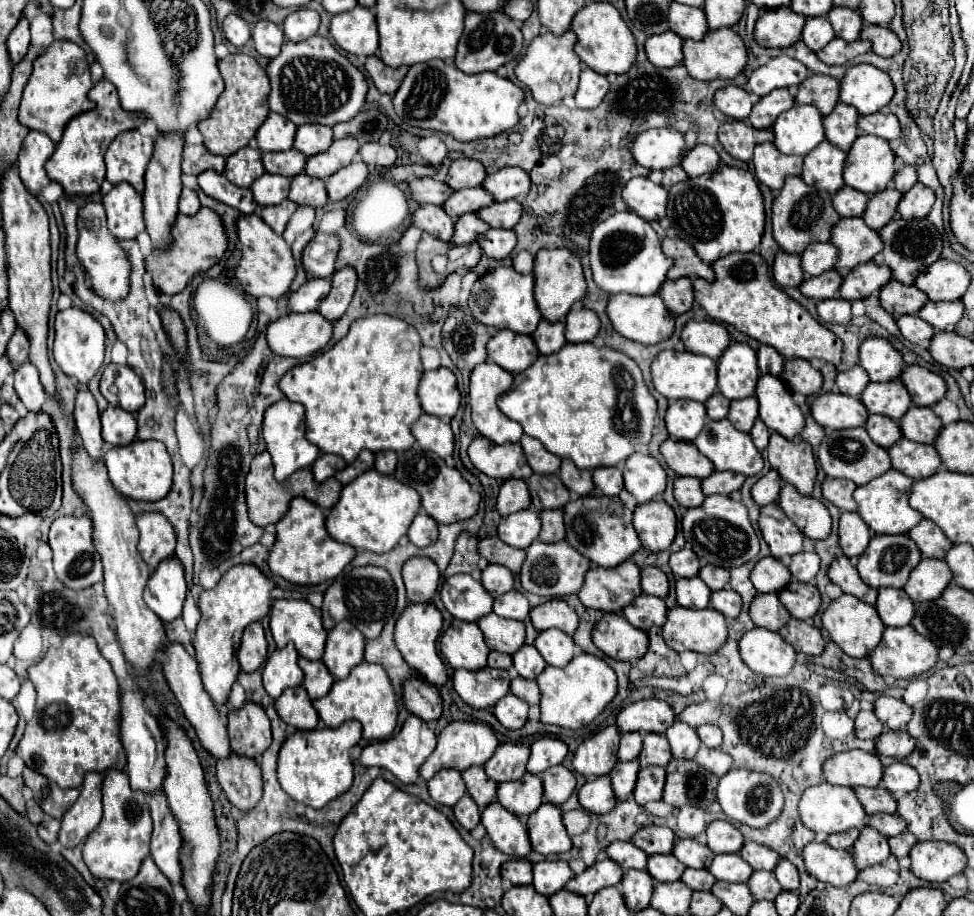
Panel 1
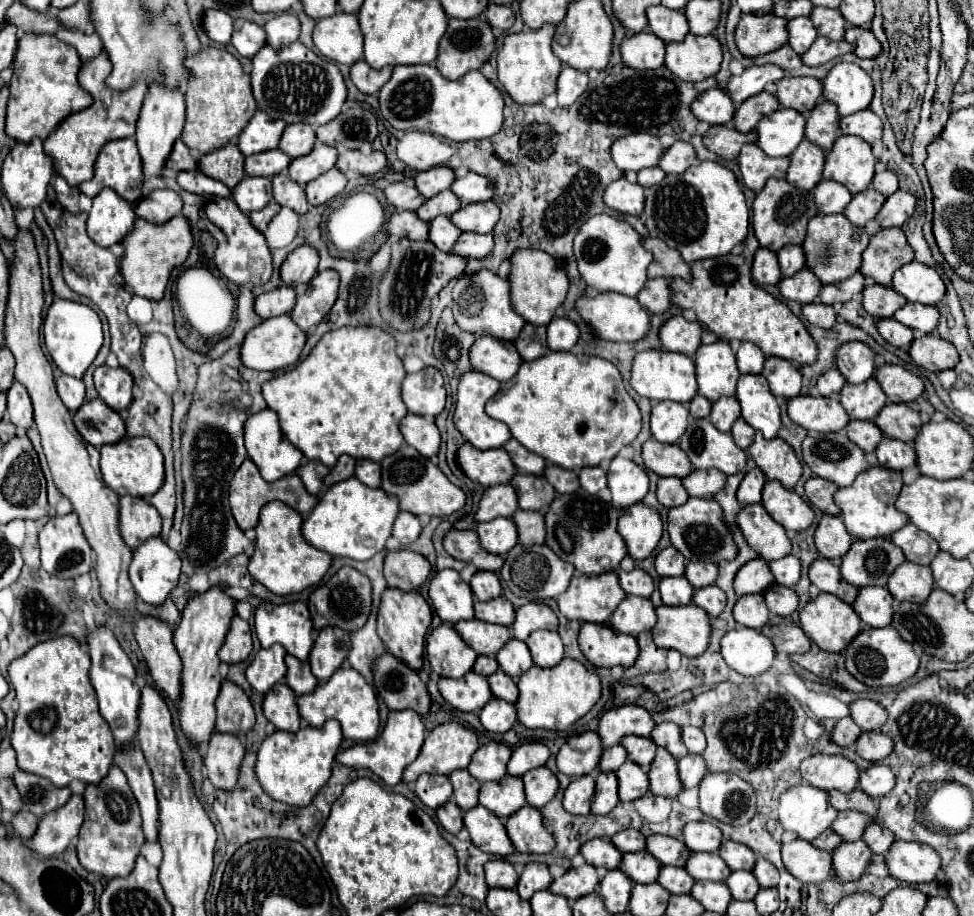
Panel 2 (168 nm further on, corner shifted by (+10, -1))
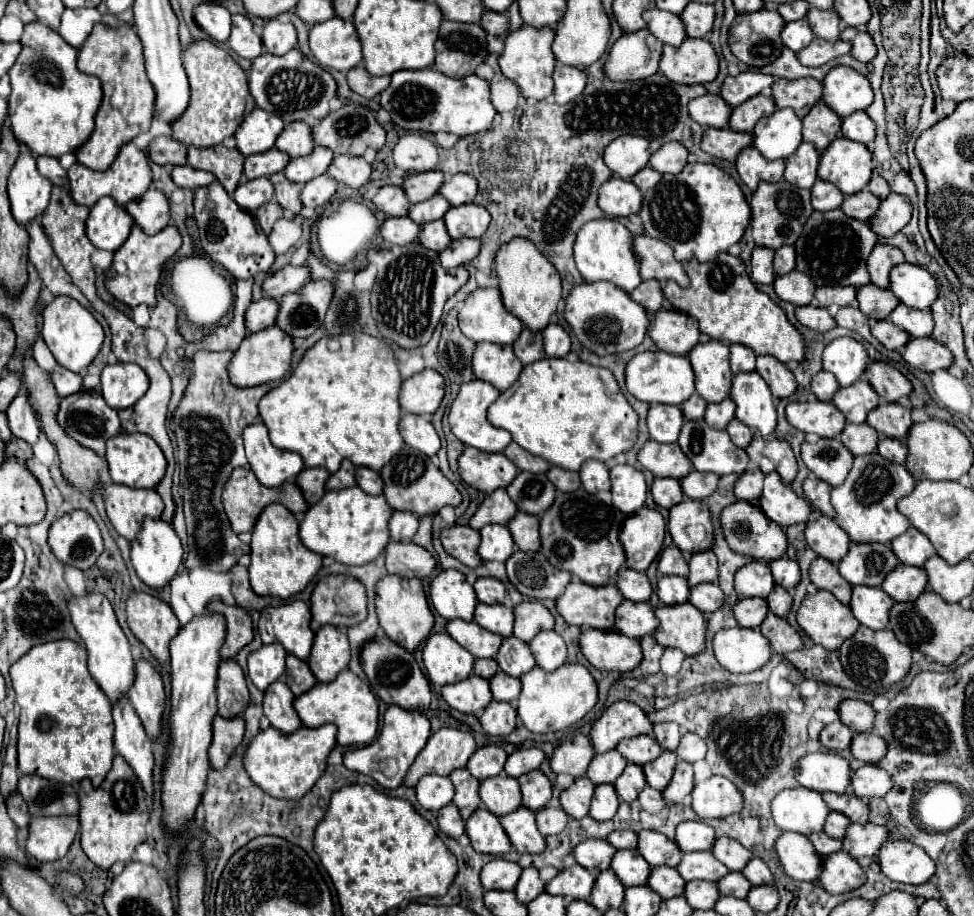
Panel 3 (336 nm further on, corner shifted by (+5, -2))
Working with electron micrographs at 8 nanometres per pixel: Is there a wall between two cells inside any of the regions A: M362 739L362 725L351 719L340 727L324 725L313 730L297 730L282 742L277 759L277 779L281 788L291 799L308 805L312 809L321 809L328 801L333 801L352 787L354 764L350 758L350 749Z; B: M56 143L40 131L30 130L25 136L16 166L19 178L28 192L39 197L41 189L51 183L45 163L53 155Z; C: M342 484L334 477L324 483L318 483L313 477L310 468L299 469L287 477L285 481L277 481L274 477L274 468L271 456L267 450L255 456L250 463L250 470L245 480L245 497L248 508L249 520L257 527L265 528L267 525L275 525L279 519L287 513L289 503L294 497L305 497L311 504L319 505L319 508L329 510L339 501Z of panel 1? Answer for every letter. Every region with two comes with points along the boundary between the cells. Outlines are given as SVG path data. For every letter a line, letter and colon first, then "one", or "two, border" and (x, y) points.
A: one
B: one
C: one

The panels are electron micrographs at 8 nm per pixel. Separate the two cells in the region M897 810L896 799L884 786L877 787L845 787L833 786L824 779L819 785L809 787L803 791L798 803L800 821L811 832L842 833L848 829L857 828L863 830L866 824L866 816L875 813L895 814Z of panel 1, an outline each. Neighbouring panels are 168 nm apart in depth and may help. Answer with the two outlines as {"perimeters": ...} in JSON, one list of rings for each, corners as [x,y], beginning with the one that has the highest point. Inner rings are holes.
{"perimeters":[[[[824,779],[819,785],[814,785],[803,791],[798,803],[798,813],[803,825],[815,833],[822,831],[830,835],[854,828],[863,830],[866,826],[867,812],[865,812],[864,807],[860,804],[859,799],[853,792],[853,788],[833,786]]],[[[884,786],[877,787],[854,787],[853,792],[864,807],[867,816],[875,813],[895,814],[897,810],[896,799]]]]}

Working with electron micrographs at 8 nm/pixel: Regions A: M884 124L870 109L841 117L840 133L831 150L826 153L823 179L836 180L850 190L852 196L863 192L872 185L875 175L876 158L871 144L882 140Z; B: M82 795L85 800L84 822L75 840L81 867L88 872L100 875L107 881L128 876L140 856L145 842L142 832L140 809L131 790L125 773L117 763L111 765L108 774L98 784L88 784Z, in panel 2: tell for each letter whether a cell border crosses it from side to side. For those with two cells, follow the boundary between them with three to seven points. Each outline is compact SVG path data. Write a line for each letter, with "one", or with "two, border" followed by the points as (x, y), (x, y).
A: two, border (841, 134), (851, 134), (860, 137), (870, 145)
B: one

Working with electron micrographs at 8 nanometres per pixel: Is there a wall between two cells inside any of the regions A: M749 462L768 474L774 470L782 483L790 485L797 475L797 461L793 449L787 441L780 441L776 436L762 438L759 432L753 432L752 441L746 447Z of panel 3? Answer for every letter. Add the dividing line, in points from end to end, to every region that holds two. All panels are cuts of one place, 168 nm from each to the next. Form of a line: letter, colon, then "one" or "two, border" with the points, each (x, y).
A: one

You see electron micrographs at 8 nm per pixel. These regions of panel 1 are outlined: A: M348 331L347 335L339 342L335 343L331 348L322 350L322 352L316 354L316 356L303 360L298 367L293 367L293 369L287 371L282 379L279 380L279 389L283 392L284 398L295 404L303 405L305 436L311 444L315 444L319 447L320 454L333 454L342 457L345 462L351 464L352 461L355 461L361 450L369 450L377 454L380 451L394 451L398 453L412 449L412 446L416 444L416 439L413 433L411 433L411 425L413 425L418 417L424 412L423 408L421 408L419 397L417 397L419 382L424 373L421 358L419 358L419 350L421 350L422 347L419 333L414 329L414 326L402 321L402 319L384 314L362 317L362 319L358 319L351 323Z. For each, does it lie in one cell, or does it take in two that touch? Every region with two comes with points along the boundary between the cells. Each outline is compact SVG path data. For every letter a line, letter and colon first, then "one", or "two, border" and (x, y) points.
A: one

